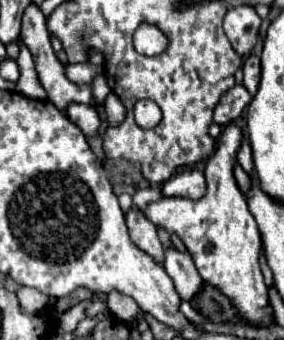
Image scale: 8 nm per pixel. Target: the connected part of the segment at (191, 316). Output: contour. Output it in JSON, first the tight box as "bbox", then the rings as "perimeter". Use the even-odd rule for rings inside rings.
{"bbox":[179,300,205,322],"perimeter":[[[181,300],[179,310],[181,310],[181,314],[183,314],[187,320],[191,320],[191,322],[205,322],[205,318],[203,318],[201,314],[197,314],[197,312],[191,308],[191,304],[189,304],[187,300]]]}

